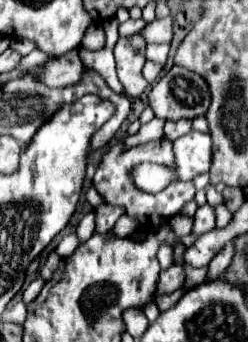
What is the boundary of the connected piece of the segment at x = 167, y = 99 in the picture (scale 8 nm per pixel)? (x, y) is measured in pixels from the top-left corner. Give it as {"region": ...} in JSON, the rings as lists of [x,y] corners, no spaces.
{"region":[[[174,65],[152,85],[148,105],[162,119],[194,119],[208,111],[208,85],[196,73]]]}

